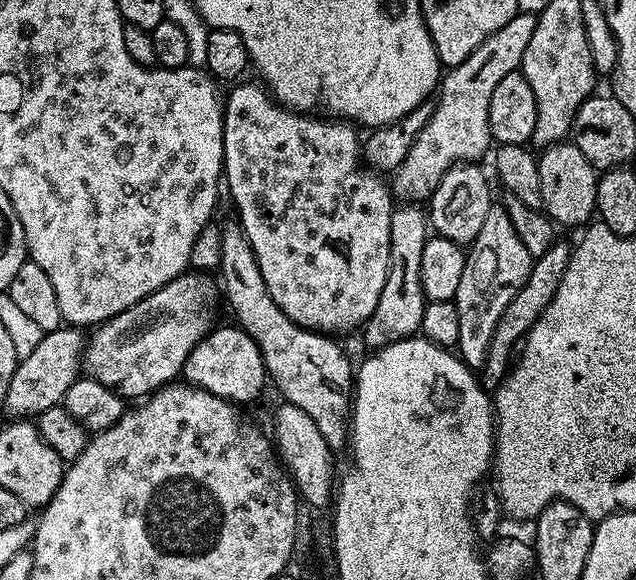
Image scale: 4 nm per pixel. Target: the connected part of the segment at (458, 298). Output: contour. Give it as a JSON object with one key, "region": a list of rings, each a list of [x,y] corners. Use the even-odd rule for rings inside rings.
{"region":[[[501,205],[491,206],[481,224],[481,233],[477,233],[477,237],[469,245],[465,273],[461,273],[461,282],[457,284],[453,300],[460,319],[457,354],[466,367],[481,369],[485,365],[497,321],[501,313],[505,313],[505,305],[509,305],[509,301],[513,301],[513,297],[521,293],[521,285],[525,285],[529,277],[532,262],[529,249],[525,249],[521,237],[517,237],[517,229],[513,229],[513,221],[509,221],[507,210]]]}

